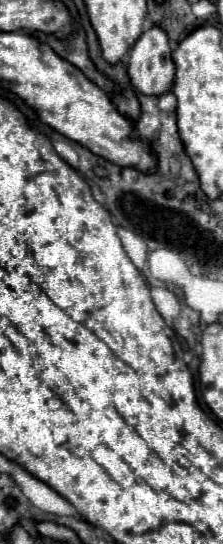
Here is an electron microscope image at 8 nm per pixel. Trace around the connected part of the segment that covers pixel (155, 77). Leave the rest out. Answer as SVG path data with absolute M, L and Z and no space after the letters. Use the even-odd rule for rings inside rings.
M153 24L139 36L131 48L127 72L141 94L161 96L173 86L175 64L171 60L169 38L163 26Z

